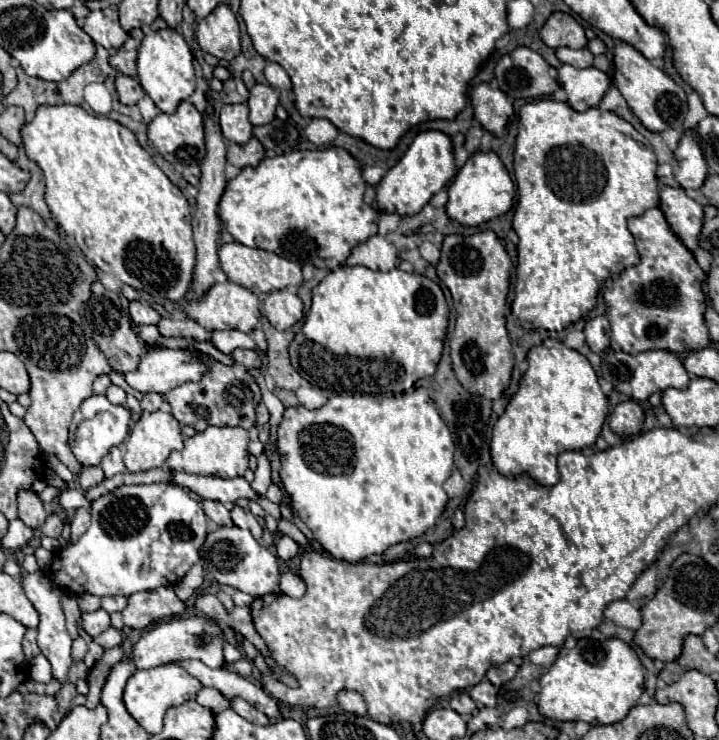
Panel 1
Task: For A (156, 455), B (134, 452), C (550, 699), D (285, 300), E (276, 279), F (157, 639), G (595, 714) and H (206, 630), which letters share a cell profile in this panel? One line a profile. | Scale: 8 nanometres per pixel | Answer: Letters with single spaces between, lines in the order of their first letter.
A B
C G
D
E
F H

